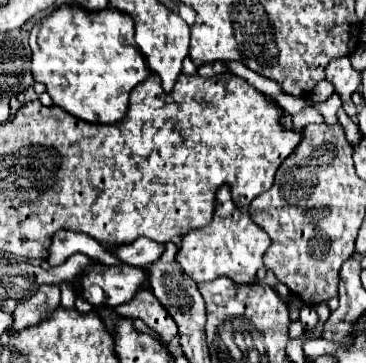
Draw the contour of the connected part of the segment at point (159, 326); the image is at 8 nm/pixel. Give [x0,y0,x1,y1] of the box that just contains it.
[114,291,178,346]

